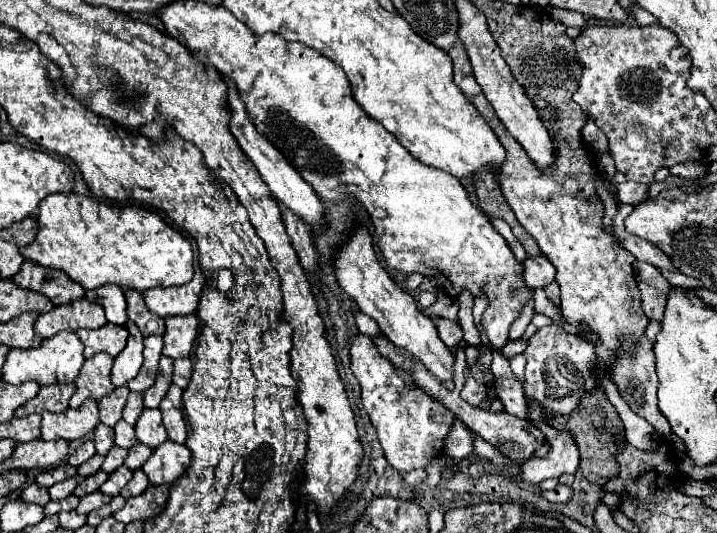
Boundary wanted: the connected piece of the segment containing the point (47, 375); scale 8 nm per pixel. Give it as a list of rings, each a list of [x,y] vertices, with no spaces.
[[[59,332],[53,338],[45,338],[39,348],[11,348],[7,360],[3,364],[3,380],[7,384],[23,384],[33,380],[37,384],[59,384],[59,382],[73,382],[81,368],[83,368],[83,344],[75,332]]]

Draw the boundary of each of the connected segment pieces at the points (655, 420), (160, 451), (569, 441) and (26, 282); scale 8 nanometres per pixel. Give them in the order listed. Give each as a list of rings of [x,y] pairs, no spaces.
[[[645,336],[639,340],[637,346],[635,346],[633,342],[623,340],[623,348],[625,348],[625,352],[633,352],[633,356],[631,356],[631,354],[621,356],[621,358],[615,362],[615,366],[613,366],[613,382],[617,384],[619,394],[623,396],[623,400],[629,404],[629,408],[631,408],[635,414],[639,414],[641,418],[645,418],[645,420],[655,428],[655,432],[657,432],[659,436],[669,438],[669,436],[671,436],[671,426],[669,426],[667,418],[663,418],[663,414],[661,414],[661,410],[659,410],[659,406],[657,406],[659,380],[657,380],[657,372],[655,372],[655,354],[653,354],[653,350],[651,350],[651,348],[653,348],[651,342],[649,342]]]
[[[167,440],[153,450],[153,454],[143,464],[141,470],[147,474],[153,486],[159,486],[159,484],[171,484],[177,478],[181,478],[189,468],[189,462],[191,462],[189,448]]]
[[[529,402],[529,417],[533,424],[545,434],[551,450],[543,458],[529,458],[521,466],[521,478],[529,484],[537,484],[547,478],[559,478],[569,472],[575,474],[579,468],[579,450],[577,444],[567,430],[557,430],[543,420],[541,406],[537,402]]]
[[[23,262],[21,270],[13,276],[13,282],[21,288],[45,294],[55,306],[69,304],[85,296],[85,288],[81,288],[81,284],[75,280],[69,280],[65,272],[57,272],[55,268],[41,268],[33,262]]]

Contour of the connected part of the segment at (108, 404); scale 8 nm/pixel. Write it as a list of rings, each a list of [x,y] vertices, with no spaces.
[[[119,386],[99,402],[99,412],[101,412],[101,422],[103,424],[115,426],[121,420],[121,412],[123,412],[123,406],[127,402],[127,394],[129,394],[129,388]]]

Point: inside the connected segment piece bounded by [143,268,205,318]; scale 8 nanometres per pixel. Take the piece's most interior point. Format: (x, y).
(176, 300)

